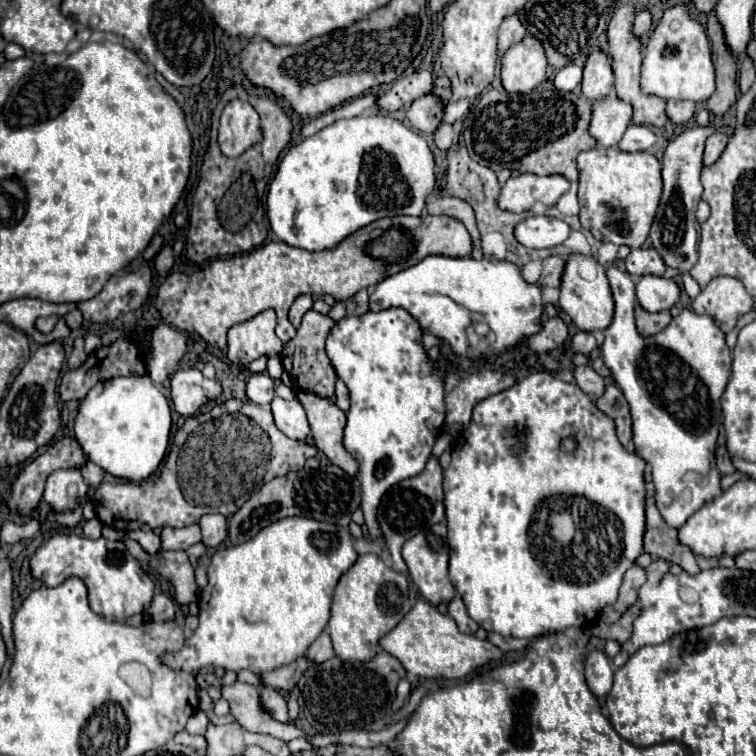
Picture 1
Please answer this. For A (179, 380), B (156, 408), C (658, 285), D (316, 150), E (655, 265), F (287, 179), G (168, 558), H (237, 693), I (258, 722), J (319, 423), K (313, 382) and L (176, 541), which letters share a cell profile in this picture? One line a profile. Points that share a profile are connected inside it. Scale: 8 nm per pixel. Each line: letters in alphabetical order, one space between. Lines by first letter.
A
B
C
D F
E
G
H I
J
K
L

